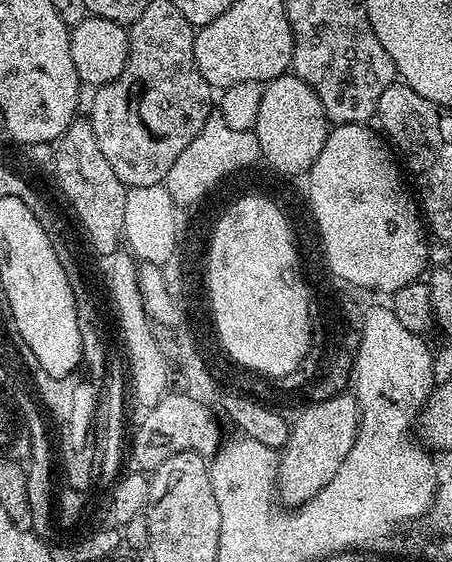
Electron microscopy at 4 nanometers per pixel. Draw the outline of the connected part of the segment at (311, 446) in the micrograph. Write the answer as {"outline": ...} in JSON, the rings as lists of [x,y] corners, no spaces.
{"outline":[[[339,398],[313,407],[297,422],[291,443],[279,450],[276,493],[286,507],[296,508],[311,500],[339,472],[339,464],[347,460],[351,444],[355,444],[354,408],[349,398]]]}

